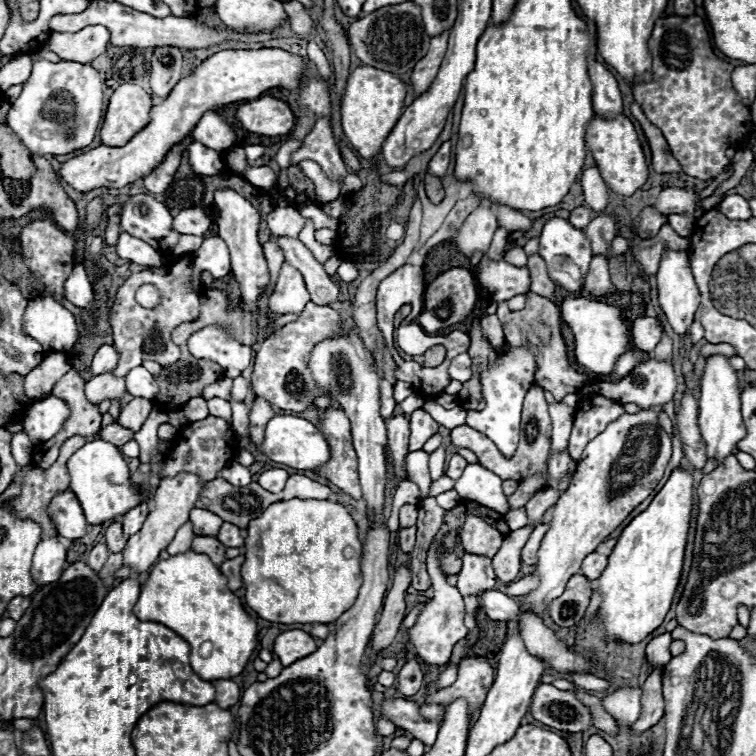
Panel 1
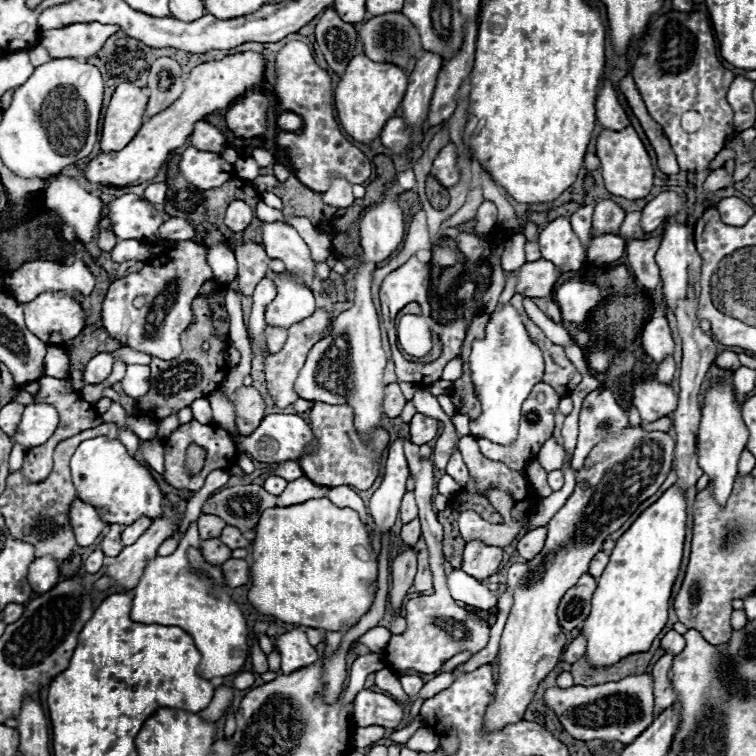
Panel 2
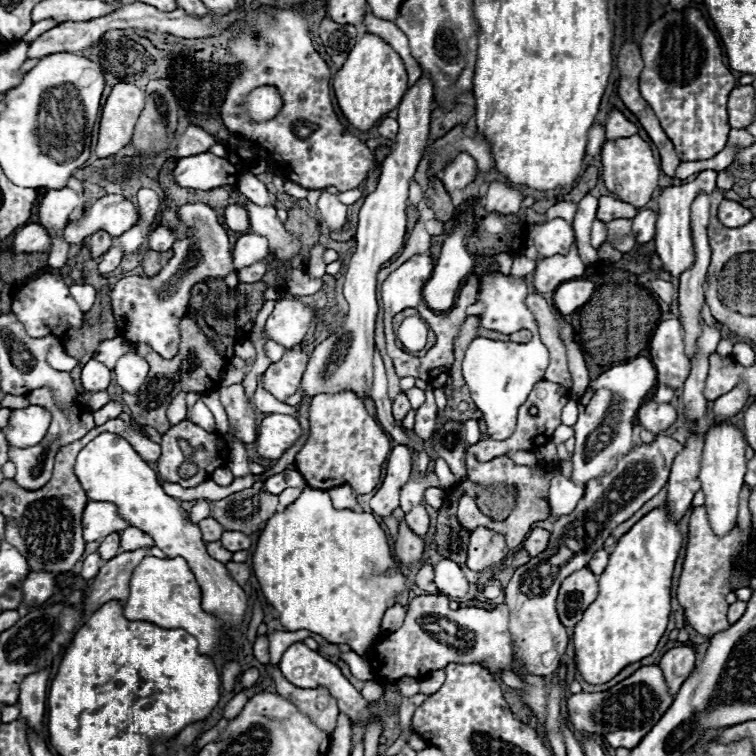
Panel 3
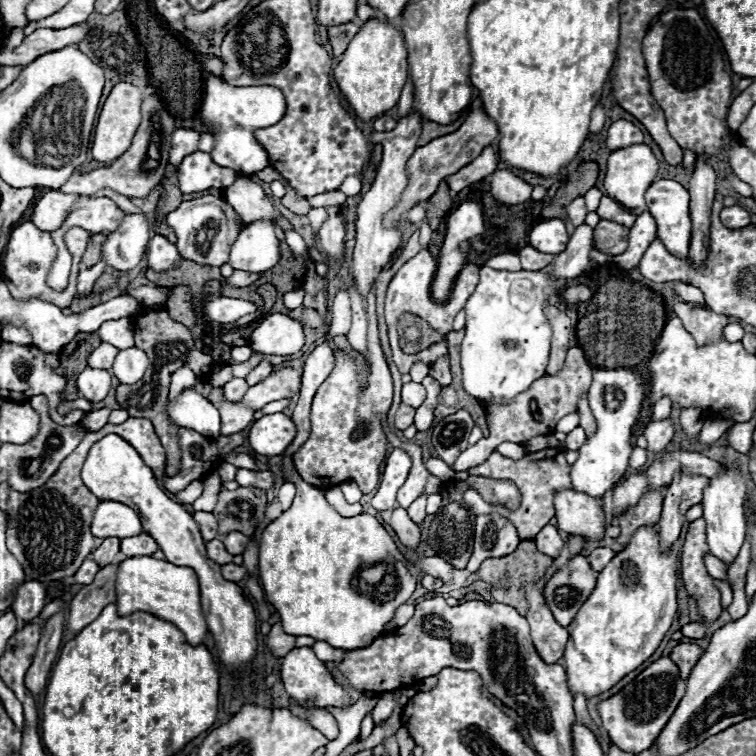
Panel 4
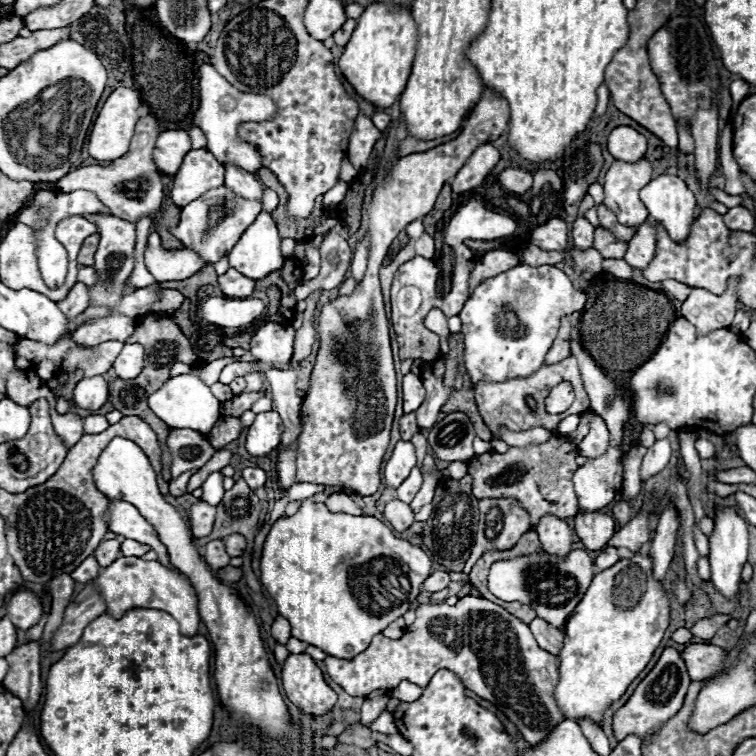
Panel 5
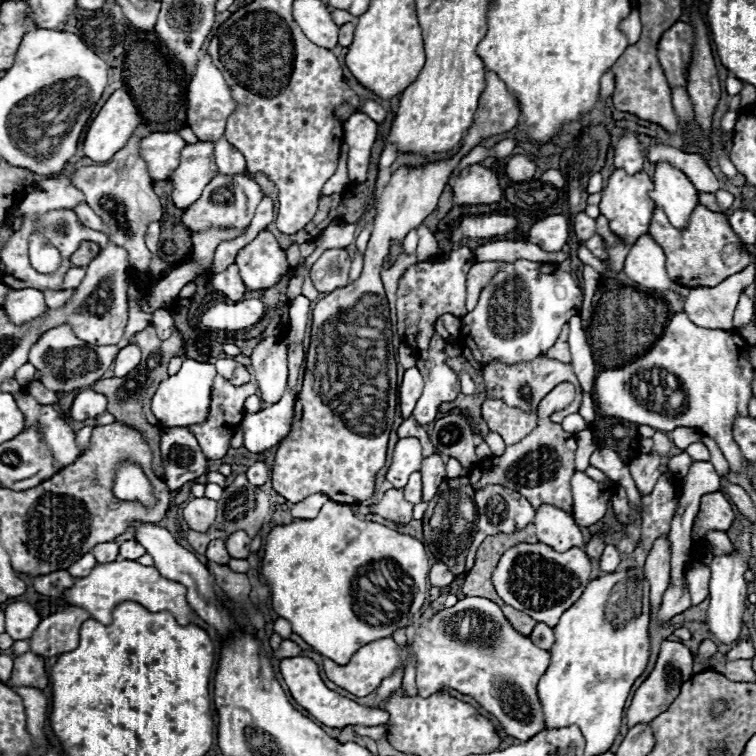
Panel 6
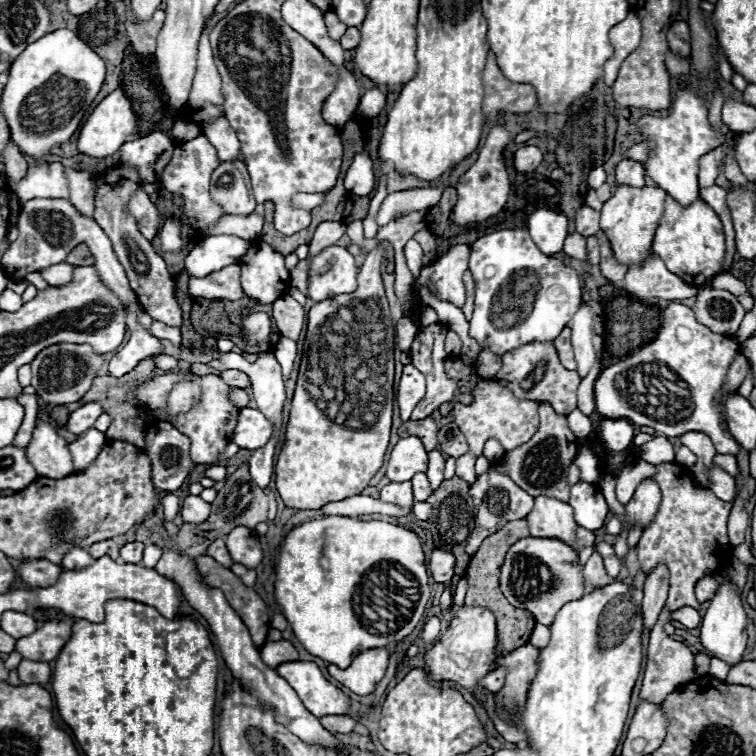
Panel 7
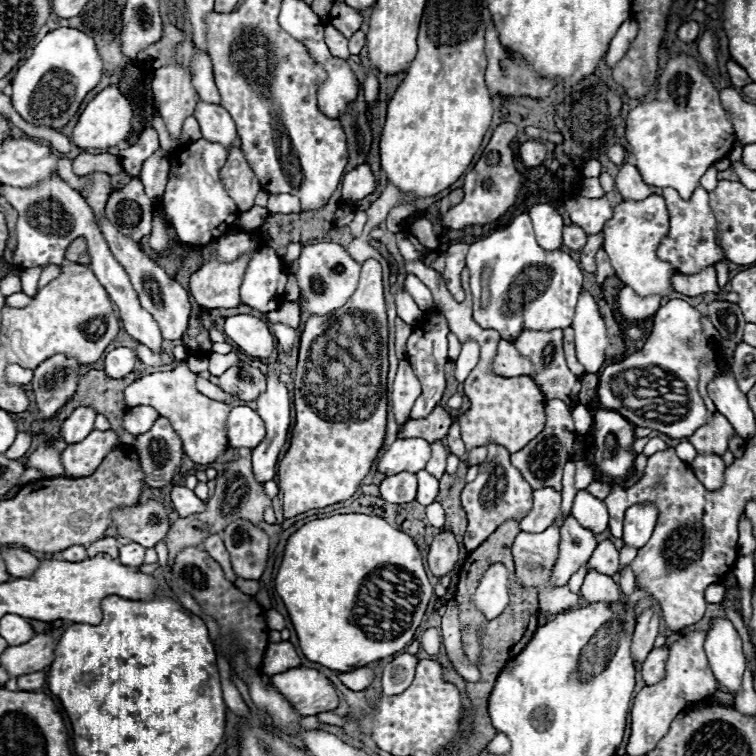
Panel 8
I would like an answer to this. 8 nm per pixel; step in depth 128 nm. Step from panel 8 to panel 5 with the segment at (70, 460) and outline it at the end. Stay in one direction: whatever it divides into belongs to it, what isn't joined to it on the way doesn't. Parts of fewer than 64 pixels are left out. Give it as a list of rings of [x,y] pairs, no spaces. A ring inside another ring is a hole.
[[[88,416],[84,418],[84,434],[96,434],[96,432],[102,432],[106,430],[110,424],[104,416]]]

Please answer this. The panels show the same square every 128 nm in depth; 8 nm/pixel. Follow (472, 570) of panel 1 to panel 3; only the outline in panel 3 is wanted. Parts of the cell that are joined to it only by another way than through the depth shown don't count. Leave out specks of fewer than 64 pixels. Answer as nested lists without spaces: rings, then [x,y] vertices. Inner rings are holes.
[[[478,526],[470,536],[466,566],[474,572],[480,572],[484,568],[492,568],[494,564],[502,562],[508,552],[510,548],[506,546],[504,534]]]

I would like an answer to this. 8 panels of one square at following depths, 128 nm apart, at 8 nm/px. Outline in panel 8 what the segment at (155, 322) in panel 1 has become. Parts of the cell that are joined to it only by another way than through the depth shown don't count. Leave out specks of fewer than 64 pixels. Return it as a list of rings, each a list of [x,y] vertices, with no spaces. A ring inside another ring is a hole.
[[[232,146],[228,150],[228,160],[222,168],[222,180],[240,212],[246,212],[254,206],[254,198],[262,186],[256,180],[254,170],[248,166],[240,146]]]

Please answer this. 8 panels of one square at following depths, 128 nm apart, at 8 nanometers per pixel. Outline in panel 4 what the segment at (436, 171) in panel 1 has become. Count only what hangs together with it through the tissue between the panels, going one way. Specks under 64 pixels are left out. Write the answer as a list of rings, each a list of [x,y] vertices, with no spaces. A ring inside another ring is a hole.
[[[486,146],[476,160],[472,160],[468,166],[458,170],[456,174],[448,176],[446,182],[448,182],[452,192],[460,192],[462,188],[466,188],[466,186],[470,186],[474,182],[480,182],[482,178],[492,174],[496,170],[496,164],[498,164],[496,150],[492,146]]]

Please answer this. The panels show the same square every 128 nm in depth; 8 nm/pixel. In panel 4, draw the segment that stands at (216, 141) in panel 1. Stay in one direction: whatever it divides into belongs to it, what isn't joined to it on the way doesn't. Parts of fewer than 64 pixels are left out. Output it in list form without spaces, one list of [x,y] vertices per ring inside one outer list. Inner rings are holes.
[[[188,128],[174,130],[172,132],[172,148],[170,148],[168,162],[172,166],[178,166],[184,160],[184,156],[198,150],[198,140],[200,140],[200,134],[194,132],[194,130],[188,130]]]

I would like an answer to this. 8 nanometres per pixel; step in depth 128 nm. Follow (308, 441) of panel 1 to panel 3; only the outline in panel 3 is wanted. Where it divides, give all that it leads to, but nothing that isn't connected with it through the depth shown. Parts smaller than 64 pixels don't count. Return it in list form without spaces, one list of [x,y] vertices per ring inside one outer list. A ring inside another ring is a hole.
[[[268,414],[256,436],[256,450],[262,458],[276,460],[280,458],[302,434],[302,428],[294,416],[288,414]]]

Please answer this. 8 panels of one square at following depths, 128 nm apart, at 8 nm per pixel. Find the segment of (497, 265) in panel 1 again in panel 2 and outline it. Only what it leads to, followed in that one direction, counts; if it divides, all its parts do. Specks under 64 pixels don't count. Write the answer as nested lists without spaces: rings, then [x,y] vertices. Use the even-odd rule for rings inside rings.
[[[548,260],[526,262],[518,274],[516,292],[528,298],[544,298],[550,296],[554,282],[560,278],[560,270]]]

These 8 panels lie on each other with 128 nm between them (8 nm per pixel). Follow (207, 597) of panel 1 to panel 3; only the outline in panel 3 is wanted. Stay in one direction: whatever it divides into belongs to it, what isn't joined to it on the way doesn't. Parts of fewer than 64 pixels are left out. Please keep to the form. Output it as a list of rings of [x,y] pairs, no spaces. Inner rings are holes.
[[[206,500],[196,502],[196,504],[192,506],[192,510],[190,510],[190,518],[192,518],[194,524],[198,524],[202,518],[208,518],[208,516],[210,516],[210,504],[208,504]],[[146,556],[132,572],[130,596],[124,602],[124,616],[128,620],[148,620],[162,628],[182,628],[198,640],[200,654],[218,652],[218,648],[226,648],[230,640],[218,620],[200,608],[200,586],[184,558],[158,560],[154,556]]]

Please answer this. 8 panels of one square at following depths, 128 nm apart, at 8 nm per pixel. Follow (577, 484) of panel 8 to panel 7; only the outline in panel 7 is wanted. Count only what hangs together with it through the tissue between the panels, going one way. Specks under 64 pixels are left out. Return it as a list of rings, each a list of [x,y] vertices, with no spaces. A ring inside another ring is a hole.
[[[578,450],[576,454],[576,460],[574,464],[580,468],[580,480],[582,482],[588,482],[588,484],[594,484],[596,478],[600,476],[600,464],[598,464],[598,458],[594,456],[592,450]]]

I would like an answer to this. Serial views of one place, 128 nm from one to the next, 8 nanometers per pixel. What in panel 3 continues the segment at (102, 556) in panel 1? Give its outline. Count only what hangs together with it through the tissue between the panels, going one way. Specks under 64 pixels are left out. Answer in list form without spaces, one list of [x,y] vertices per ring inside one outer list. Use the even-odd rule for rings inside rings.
[[[90,554],[88,558],[84,558],[84,564],[82,564],[82,572],[80,572],[80,576],[82,576],[84,580],[92,580],[92,578],[96,576],[100,564],[102,564],[100,556],[98,556],[98,554]]]

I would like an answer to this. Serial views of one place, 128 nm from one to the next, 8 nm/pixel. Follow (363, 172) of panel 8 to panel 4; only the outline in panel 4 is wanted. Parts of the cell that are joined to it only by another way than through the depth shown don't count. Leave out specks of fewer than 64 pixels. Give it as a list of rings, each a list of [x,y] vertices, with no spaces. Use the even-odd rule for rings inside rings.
[[[416,112],[408,114],[406,118],[398,120],[398,126],[390,132],[372,132],[370,142],[384,144],[384,156],[382,164],[378,166],[376,178],[370,186],[370,190],[364,194],[362,202],[358,204],[358,220],[356,220],[356,248],[354,248],[354,260],[352,260],[352,278],[358,284],[358,290],[362,296],[368,296],[368,288],[372,282],[376,282],[376,276],[382,272],[382,266],[392,260],[392,254],[400,246],[400,230],[382,228],[384,214],[396,206],[400,194],[404,192],[408,184],[406,176],[406,162],[416,150],[416,142],[422,132],[422,120],[416,116]]]

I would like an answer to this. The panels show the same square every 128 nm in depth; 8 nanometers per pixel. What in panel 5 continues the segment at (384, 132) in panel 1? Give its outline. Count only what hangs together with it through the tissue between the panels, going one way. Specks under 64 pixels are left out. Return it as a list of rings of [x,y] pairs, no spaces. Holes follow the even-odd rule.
[[[372,2],[366,6],[344,54],[338,62],[342,74],[352,84],[352,88],[374,106],[392,106],[406,88],[412,72],[418,44],[418,24],[410,12],[410,6],[394,6],[384,2]]]

